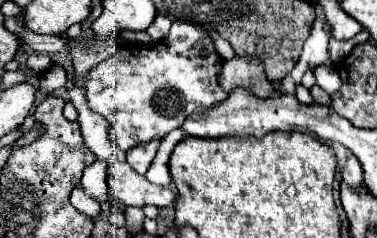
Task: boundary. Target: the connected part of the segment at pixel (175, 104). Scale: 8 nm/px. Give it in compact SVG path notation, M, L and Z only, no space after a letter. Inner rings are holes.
M175 21L169 35L163 41L151 45L149 49L137 47L137 45L135 47L131 47L131 45L119 47L109 59L105 59L99 65L95 65L93 69L89 69L79 79L79 85L85 89L89 109L107 119L115 145L121 151L129 151L131 147L135 147L139 143L147 143L153 137L165 137L169 131L179 129L189 115L203 113L205 109L225 101L227 93L217 85L217 79L219 79L219 73L223 67L221 63L223 63L223 59L213 49L213 43L207 37L203 27ZM203 49L209 49L209 55L203 57Z

